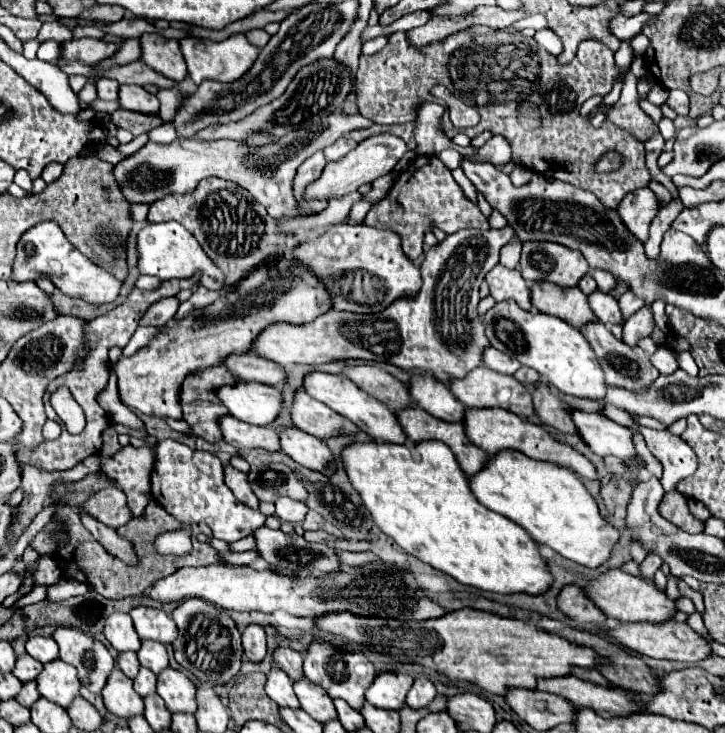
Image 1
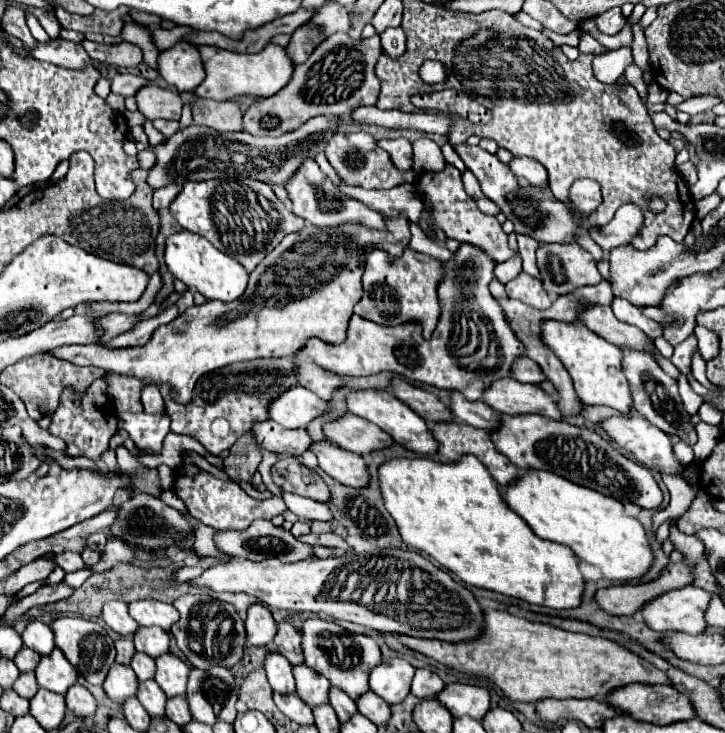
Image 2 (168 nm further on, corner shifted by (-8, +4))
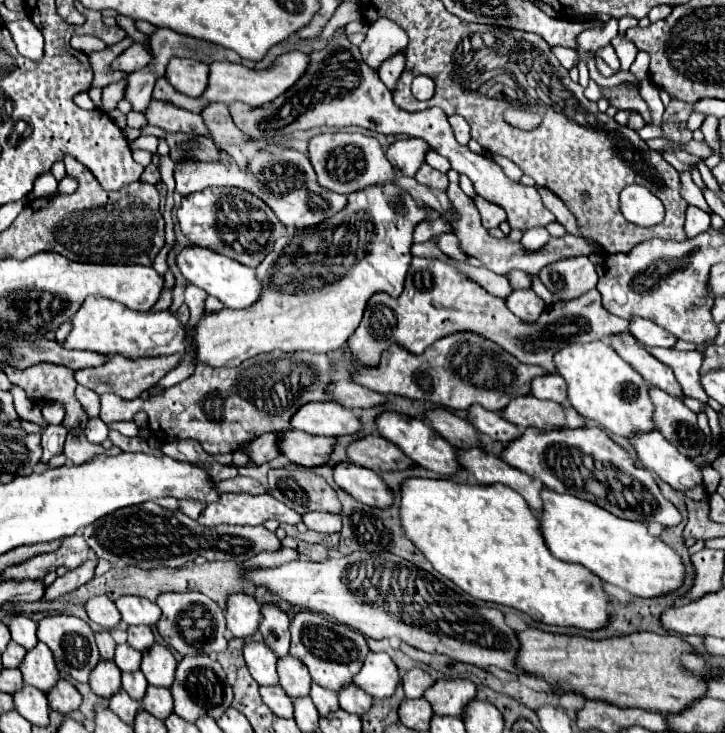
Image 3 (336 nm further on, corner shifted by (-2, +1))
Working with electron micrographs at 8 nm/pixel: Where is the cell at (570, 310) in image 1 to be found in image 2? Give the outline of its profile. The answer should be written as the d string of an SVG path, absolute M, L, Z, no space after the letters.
M598 305L596 307L586 307L580 313L580 321L590 331L604 337L606 341L610 341L610 343L614 343L614 345L618 345L622 349L628 347L632 351L646 351L656 359L652 341L646 337L646 333L642 333L640 329L636 329L636 327L632 327L628 323L618 321L610 307L598 307Z

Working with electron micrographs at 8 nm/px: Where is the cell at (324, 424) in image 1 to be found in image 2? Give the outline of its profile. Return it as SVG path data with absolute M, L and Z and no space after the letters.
M346 413L338 421L326 423L324 433L338 447L352 451L356 455L368 455L372 451L386 449L394 443L394 439L388 433L384 433L378 425L352 413Z

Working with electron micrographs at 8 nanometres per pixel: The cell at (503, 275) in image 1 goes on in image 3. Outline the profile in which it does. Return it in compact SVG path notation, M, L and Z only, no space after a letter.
M526 288L526 290L514 290L512 296L506 296L506 304L508 308L518 316L522 318L524 322L534 322L538 320L538 316L544 312L546 304L544 300L540 300L534 290Z

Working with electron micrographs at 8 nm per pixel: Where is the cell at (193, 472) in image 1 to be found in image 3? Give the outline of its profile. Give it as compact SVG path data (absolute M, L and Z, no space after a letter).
M222 494L216 504L208 504L198 522L204 526L218 526L218 524L262 524L264 520L274 518L280 524L298 524L302 518L276 500L272 494Z

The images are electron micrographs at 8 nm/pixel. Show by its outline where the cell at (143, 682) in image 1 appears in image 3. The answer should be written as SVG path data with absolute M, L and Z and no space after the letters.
M118 644L114 662L116 662L116 666L122 672L136 672L136 670L140 670L140 660L142 660L142 654L138 650L132 650L128 644Z

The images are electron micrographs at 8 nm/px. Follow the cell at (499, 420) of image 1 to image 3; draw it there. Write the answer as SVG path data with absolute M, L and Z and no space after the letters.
M530 426L520 438L506 444L500 458L508 466L522 470L536 480L542 480L546 488L568 492L596 506L600 504L618 518L640 522L654 520L662 526L674 526L682 520L676 506L660 494L652 474L636 468L628 452L612 442L600 428L540 430Z

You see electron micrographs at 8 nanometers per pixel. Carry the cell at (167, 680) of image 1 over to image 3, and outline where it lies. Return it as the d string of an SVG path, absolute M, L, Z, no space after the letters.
M154 644L150 650L144 652L140 670L144 672L146 680L148 680L152 686L172 688L176 666L178 666L178 662L176 662L176 658L172 656L172 652L170 652L166 646Z

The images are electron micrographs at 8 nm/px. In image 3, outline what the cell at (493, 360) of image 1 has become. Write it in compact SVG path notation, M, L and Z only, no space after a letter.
M560 374L554 376L536 376L530 384L530 394L540 400L552 400L552 402L566 402L566 382Z

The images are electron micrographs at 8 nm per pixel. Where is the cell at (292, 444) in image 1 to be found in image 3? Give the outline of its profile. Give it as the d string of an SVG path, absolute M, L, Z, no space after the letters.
M338 462L332 468L332 472L334 472L334 482L362 504L376 508L386 508L392 504L392 494L388 486L374 470L356 466L352 462Z

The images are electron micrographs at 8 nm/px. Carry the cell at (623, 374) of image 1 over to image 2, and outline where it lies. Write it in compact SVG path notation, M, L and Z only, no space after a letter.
M622 349L622 353L624 353L626 377L630 381L630 389L632 389L632 397L634 397L634 409L638 411L638 415L648 419L658 429L662 429L670 435L676 435L678 439L682 439L686 445L692 447L698 441L696 427L690 421L690 415L682 405L682 399L678 395L678 383L670 375L666 375L648 353L638 353L638 351L630 351L630 349Z

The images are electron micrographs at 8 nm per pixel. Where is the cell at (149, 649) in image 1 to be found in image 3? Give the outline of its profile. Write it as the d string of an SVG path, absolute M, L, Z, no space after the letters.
M130 626L128 628L128 644L138 652L146 652L154 644L152 628L150 626Z

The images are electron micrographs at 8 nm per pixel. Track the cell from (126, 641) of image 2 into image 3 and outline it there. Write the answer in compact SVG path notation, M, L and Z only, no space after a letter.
M98 632L96 634L96 642L98 642L98 648L100 648L100 656L104 660L112 660L114 656L114 650L116 650L116 640L110 636L110 632Z

